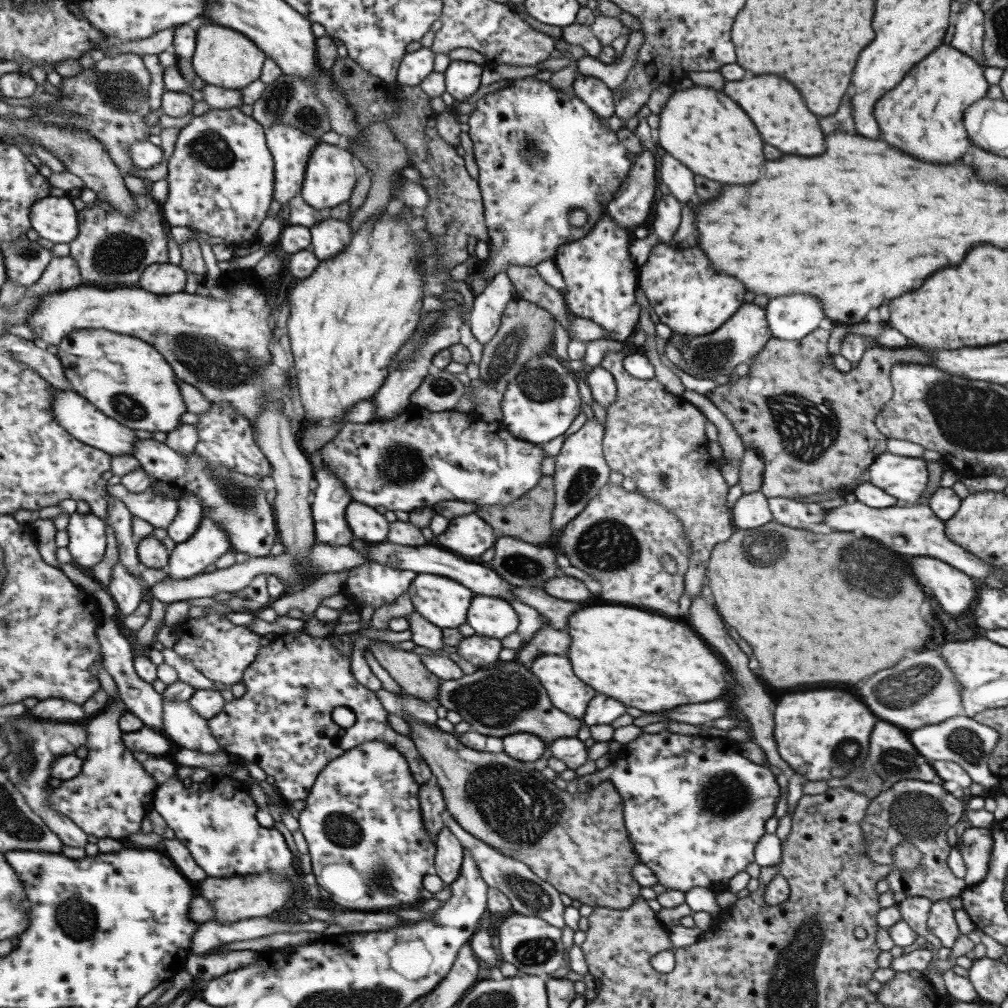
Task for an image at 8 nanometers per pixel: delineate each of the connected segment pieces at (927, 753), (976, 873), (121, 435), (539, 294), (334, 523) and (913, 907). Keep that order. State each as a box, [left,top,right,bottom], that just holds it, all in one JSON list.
[[908,714,1000,789],[959,827,992,886],[50,388,135,455],[506,264,571,330],[310,463,354,547],[896,896,941,959]]

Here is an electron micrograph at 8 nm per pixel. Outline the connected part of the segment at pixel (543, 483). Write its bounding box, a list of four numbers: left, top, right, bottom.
[474,475,554,545]

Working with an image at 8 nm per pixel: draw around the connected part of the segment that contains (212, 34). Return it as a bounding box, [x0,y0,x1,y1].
[191,22,265,90]

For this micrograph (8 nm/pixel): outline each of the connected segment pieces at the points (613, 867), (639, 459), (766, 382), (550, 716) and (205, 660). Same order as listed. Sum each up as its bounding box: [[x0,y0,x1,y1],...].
[[408,721,638,909],[601,351,735,565],[707,325,931,498],[436,661,581,762],[172,611,260,687]]

